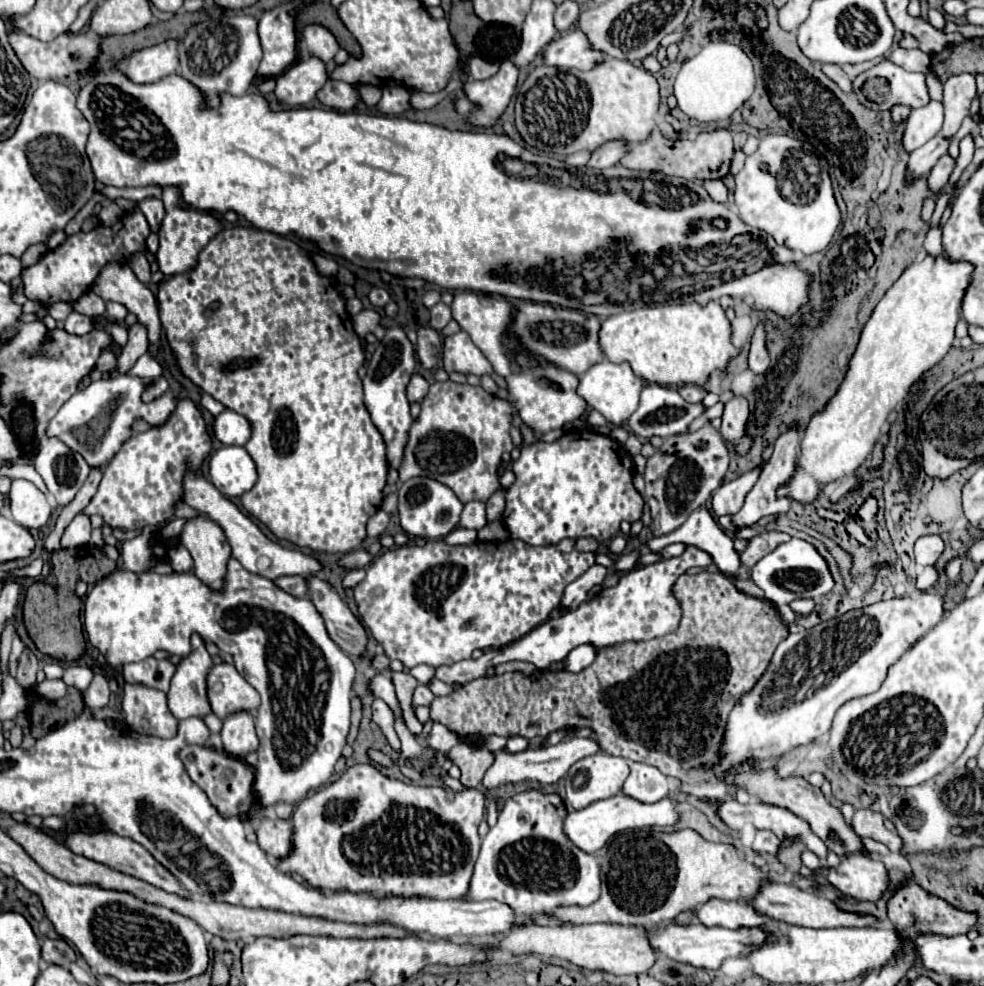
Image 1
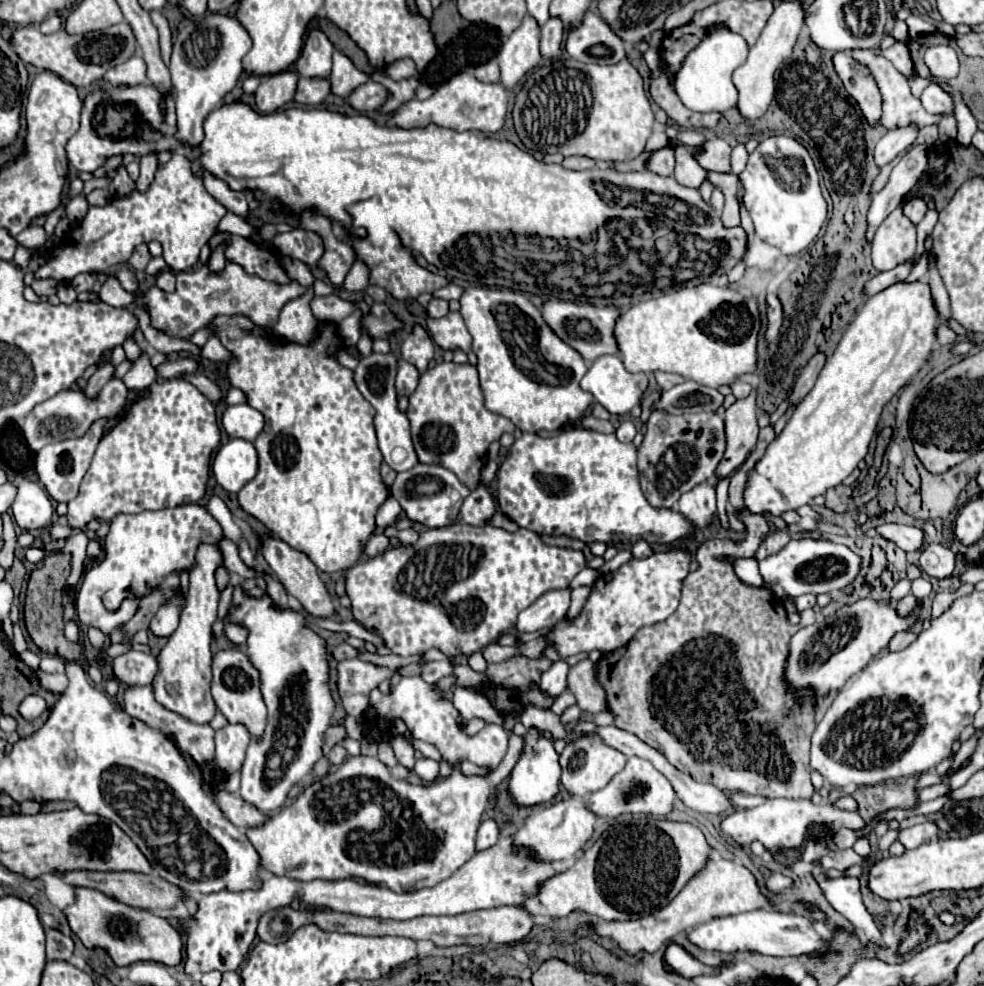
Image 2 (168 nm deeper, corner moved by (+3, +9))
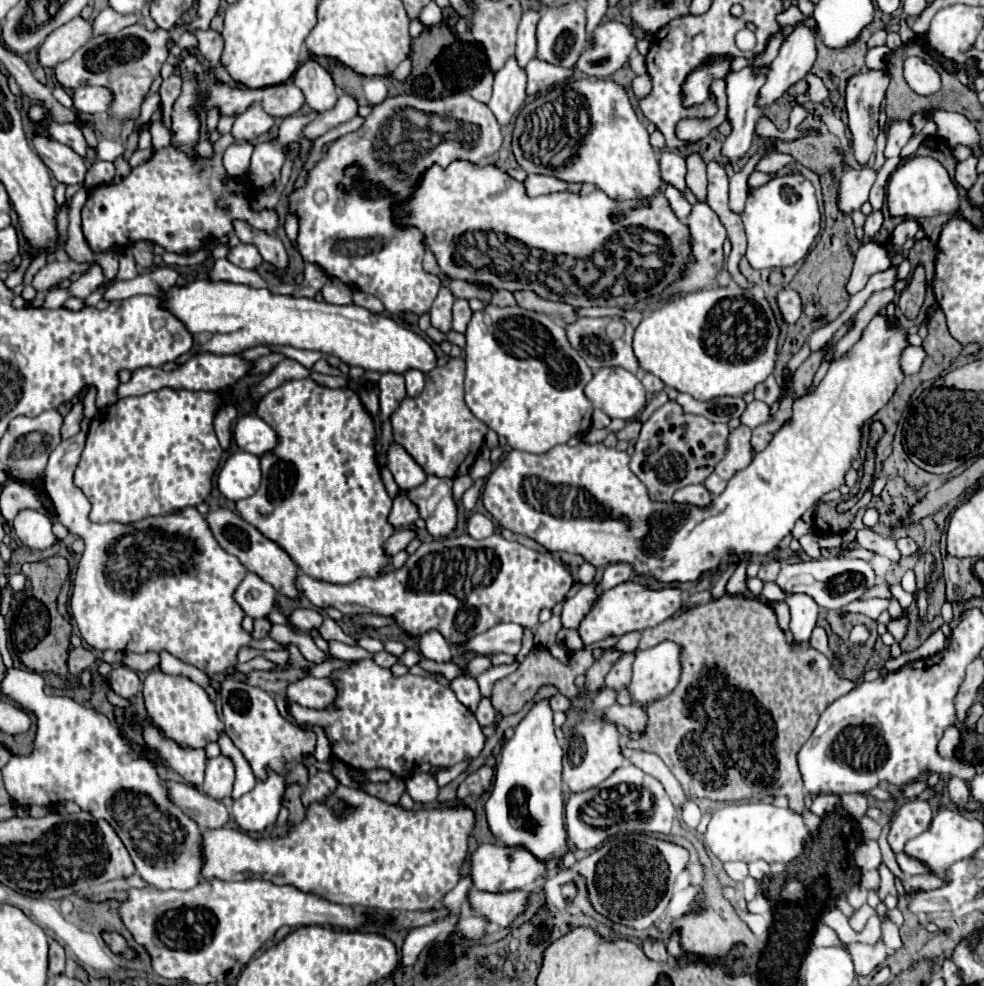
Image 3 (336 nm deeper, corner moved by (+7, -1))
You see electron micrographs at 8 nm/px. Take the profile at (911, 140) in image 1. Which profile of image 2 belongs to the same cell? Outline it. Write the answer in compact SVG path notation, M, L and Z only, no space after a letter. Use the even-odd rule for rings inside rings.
M914 125L908 127L900 127L896 131L886 133L874 149L874 161L878 165L878 169L882 169L884 165L888 165L890 161L894 161L898 155L902 155L904 151L908 151L908 147L916 141L918 129Z

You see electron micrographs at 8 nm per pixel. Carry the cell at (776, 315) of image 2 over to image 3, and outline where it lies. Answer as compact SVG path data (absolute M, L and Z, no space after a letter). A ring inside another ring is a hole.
M782 289L778 295L776 295L776 301L778 301L778 307L780 307L780 313L782 313L782 319L788 323L788 325L794 325L802 313L802 303L800 303L800 297L796 291L792 289Z

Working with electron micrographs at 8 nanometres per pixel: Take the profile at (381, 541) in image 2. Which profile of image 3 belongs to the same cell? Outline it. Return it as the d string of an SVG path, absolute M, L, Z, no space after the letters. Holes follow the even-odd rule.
M396 531L396 533L384 543L384 553L390 555L390 557L396 555L398 551L406 549L406 545L408 545L414 537L416 537L414 531Z

